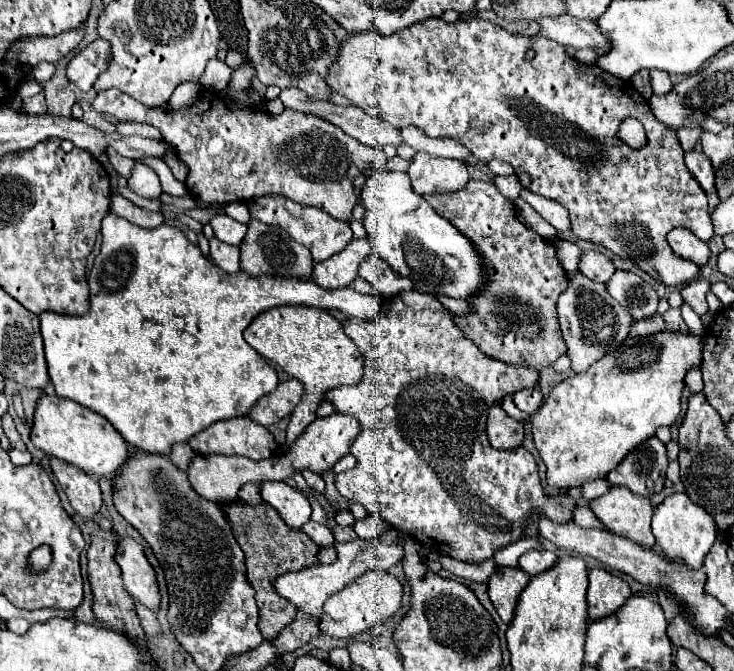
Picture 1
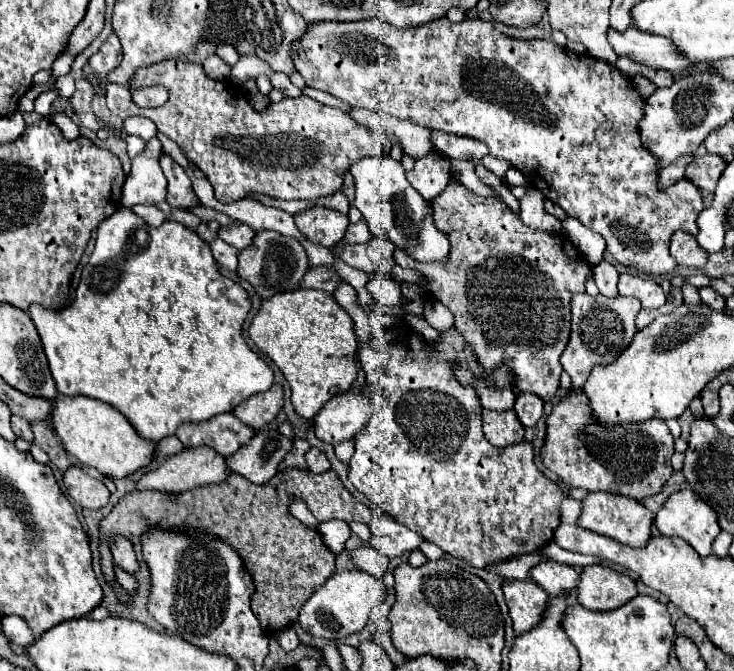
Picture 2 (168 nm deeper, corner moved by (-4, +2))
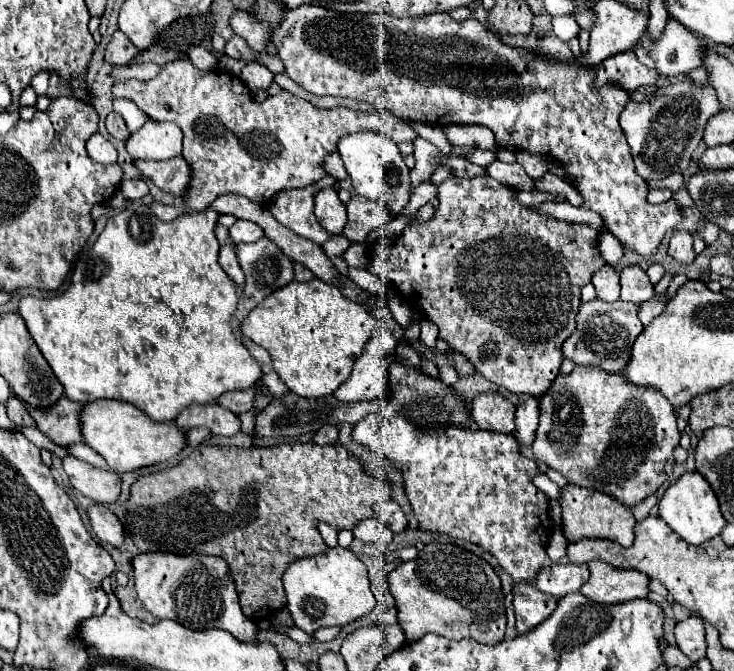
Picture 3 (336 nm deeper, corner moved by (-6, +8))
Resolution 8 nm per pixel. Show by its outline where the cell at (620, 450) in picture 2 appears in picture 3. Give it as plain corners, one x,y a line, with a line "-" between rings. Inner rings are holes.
576,366
568,376
560,374
548,392
538,396
538,404
540,426
536,430
532,452
536,460
558,470
568,484
604,492
624,506
636,506
672,476
672,452
678,446
680,432
676,428
672,404
668,404
668,400
654,388
636,388
634,384
628,384
622,374
610,374
596,366

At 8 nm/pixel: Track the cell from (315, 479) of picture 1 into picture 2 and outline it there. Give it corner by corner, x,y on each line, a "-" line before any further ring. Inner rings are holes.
310,448
306,452
306,466
310,472
316,472
316,474
324,474
324,470
330,468
330,462
326,460
326,456
318,450
318,448

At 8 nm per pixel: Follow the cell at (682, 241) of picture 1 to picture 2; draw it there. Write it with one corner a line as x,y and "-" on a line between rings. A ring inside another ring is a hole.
676,230
672,234
670,254
678,264
688,268
698,268
698,270
706,266
710,256
706,254
706,250
702,250
702,246
698,246
698,240
692,234
686,234
684,230

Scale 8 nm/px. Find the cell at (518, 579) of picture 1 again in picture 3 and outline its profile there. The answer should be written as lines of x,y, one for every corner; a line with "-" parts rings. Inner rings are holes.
520,582
514,586
514,610
516,610
516,630
518,634
526,634
544,622
558,606
554,596
542,594
534,588
534,584

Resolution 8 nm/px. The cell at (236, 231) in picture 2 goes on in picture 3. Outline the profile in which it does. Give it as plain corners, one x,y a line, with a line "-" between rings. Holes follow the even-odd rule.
238,220
230,228
230,236
232,236
234,244
240,244
240,242
256,242
264,236
264,232
258,224
252,224
250,220

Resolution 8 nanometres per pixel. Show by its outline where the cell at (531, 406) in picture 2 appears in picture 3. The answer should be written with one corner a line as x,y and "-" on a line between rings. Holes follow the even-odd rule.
528,398
524,404
518,406
516,410
516,428
514,428
514,436
520,442
520,446
530,446
534,442
536,436
536,428
538,428
538,402
536,398

